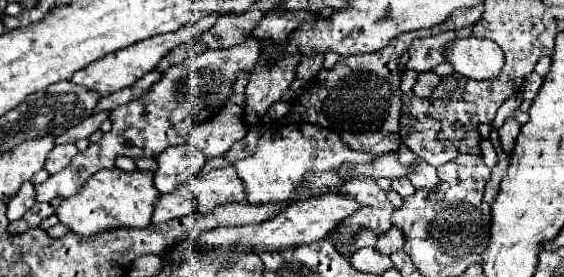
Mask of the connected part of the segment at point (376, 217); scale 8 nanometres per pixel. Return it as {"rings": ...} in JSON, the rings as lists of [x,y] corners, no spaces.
{"rings":[[[353,178],[353,182],[345,182],[345,190],[341,190],[339,196],[351,196],[361,204],[341,226],[335,226],[327,234],[327,240],[337,246],[339,254],[349,258],[349,246],[353,246],[353,234],[357,234],[357,230],[373,230],[373,234],[383,236],[391,228],[393,204],[373,178]]]}

